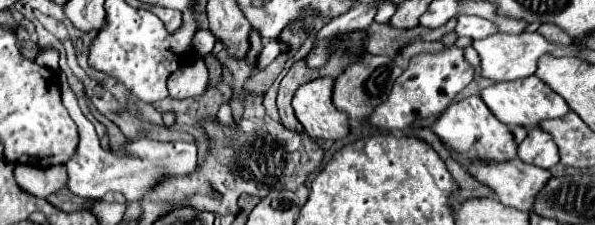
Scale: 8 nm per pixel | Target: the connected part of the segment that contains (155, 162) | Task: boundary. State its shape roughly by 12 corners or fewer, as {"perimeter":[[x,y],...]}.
{"perimeter":[[60,72],[80,134],[66,162],[72,194],[136,202],[196,168],[196,144],[144,140],[102,150]]}

